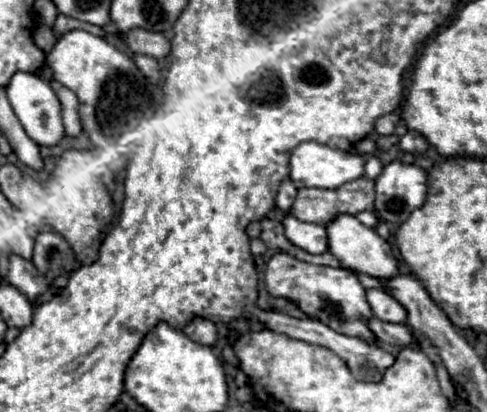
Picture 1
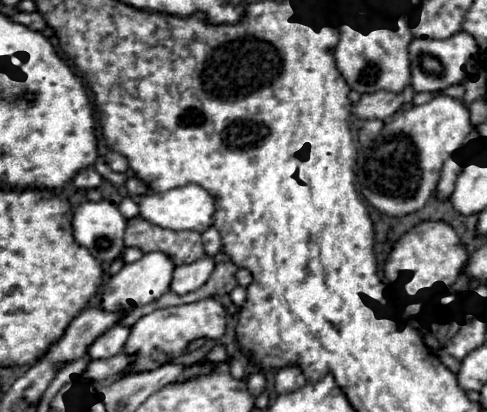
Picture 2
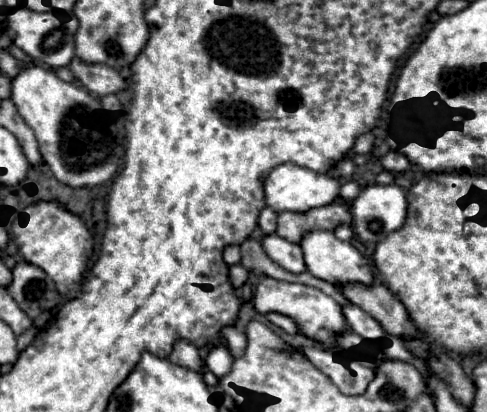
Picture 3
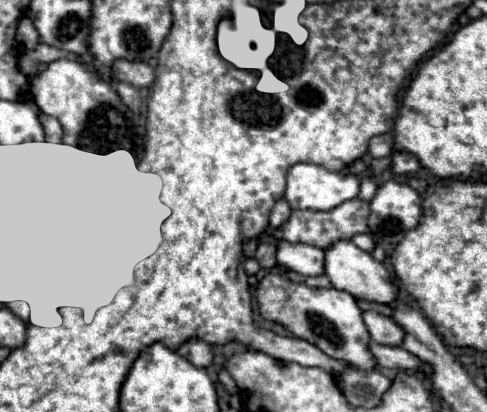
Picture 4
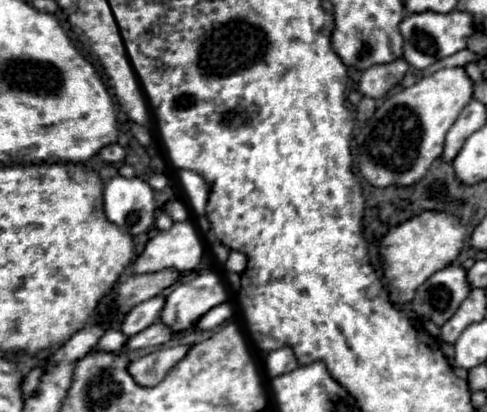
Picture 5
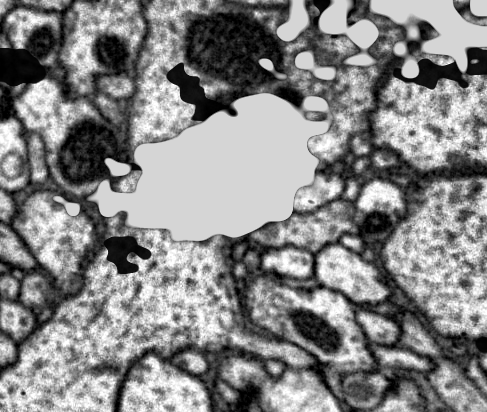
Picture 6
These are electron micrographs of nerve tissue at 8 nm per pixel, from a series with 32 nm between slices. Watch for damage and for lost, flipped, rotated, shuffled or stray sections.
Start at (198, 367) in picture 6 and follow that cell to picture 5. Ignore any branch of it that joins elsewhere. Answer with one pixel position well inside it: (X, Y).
(282, 362)

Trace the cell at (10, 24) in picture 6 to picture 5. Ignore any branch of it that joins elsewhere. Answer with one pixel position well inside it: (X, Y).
(429, 39)

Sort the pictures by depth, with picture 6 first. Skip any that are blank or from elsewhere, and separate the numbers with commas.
6, 4, 1, 2, 3, 5

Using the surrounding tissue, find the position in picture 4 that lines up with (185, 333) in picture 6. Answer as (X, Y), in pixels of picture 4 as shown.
(193, 325)

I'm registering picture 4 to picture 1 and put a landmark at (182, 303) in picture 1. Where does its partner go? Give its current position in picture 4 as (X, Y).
(176, 323)

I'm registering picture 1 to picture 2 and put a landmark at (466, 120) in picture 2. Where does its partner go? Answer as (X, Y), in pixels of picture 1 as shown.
(54, 50)

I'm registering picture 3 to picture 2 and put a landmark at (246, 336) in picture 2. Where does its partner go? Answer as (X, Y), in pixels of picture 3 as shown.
(230, 315)

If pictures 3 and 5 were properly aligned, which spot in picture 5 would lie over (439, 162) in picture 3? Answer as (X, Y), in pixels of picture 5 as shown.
(72, 153)

